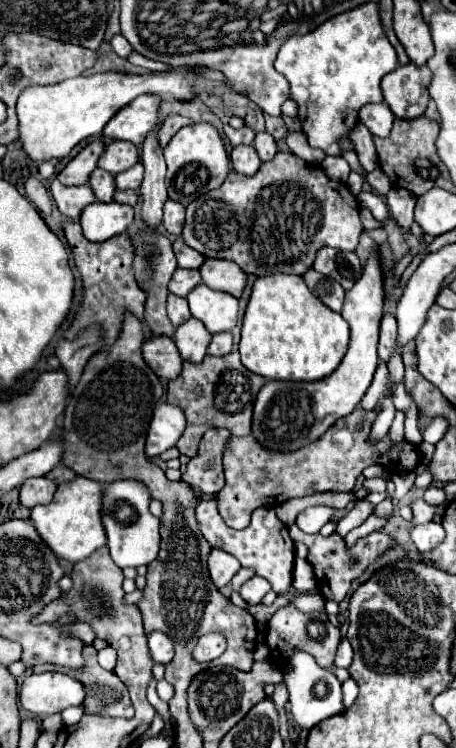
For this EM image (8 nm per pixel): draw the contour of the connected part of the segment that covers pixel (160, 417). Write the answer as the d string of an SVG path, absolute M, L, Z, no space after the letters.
M160 403L154 409L150 429L146 435L146 455L154 457L174 447L184 433L186 417L184 411L172 403Z

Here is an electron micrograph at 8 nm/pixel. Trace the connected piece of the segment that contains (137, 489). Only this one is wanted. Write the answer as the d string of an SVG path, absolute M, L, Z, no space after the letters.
M114 481L106 485L102 499L102 523L108 535L110 557L122 569L150 565L158 557L160 523L158 517L150 515L148 505L150 505L150 493L138 481Z

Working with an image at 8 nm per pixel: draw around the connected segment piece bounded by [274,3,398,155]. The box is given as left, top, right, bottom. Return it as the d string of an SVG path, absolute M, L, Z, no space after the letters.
M364 3L358 9L332 17L330 21L318 25L314 31L306 35L292 35L290 39L286 39L284 45L280 47L274 67L290 83L288 97L298 105L298 119L310 145L322 149L326 155L342 155L344 149L338 143L350 137L350 131L358 123L360 107L364 107L366 103L382 101L380 79L398 67L398 57L388 37L382 31L378 17L378 3Z

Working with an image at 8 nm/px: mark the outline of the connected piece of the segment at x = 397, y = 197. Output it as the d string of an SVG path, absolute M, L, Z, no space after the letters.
M390 189L386 195L386 203L390 209L390 215L398 221L402 229L410 229L414 221L414 205L416 205L416 195L408 193L406 189Z

